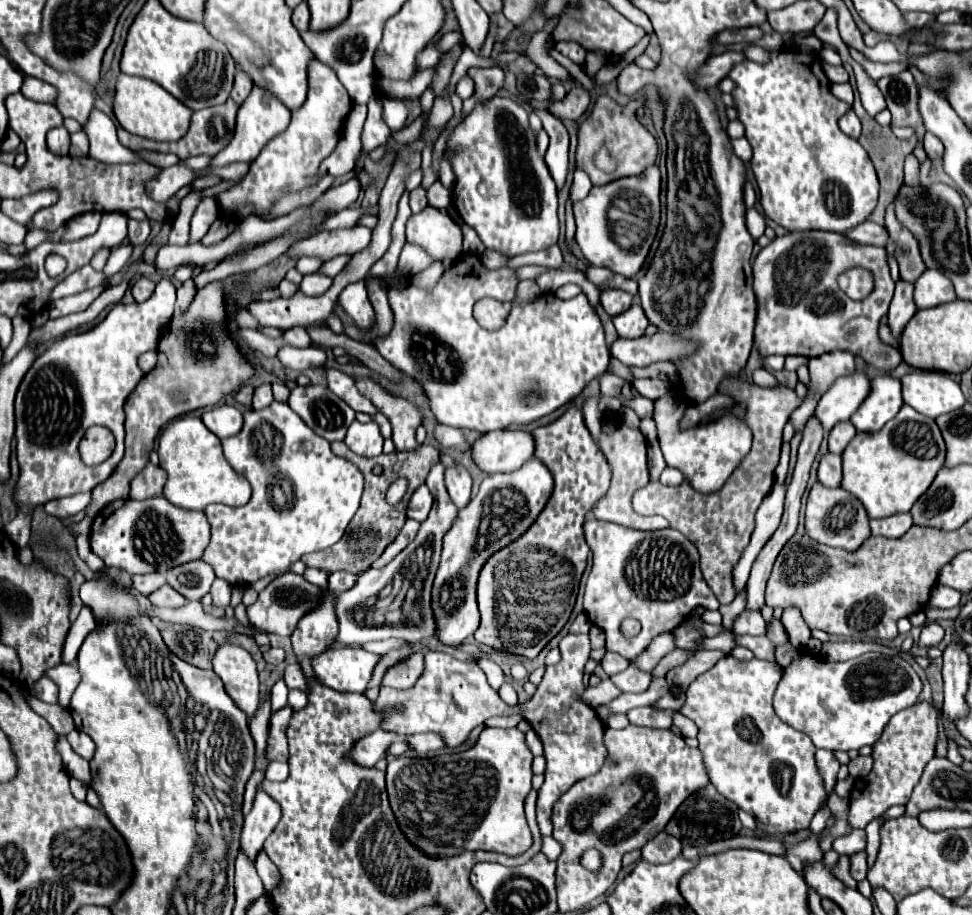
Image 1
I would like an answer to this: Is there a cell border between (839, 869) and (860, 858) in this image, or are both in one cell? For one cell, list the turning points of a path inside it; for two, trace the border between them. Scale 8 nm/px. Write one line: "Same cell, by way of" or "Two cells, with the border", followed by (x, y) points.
Two cells, with the border (850, 857), (850, 872), (852, 878), (859, 882)

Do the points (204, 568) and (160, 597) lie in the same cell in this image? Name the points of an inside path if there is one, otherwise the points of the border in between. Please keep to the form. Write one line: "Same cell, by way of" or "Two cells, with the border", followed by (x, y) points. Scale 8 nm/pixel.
Two cells, with the border (167, 583), (174, 590), (176, 590), (176, 592), (179, 592), (187, 601)

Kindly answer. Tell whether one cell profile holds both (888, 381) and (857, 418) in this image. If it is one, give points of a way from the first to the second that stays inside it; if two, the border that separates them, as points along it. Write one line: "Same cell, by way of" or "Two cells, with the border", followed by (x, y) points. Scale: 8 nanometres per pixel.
Same cell, by way of (861, 420)

